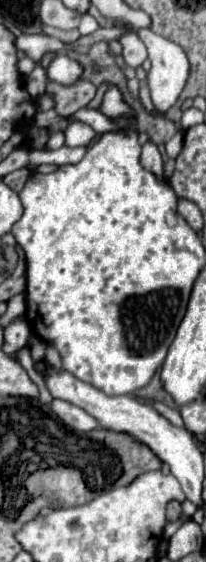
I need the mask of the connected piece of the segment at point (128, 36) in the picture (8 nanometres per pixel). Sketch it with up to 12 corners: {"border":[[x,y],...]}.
{"border":[[130,25],[118,43],[128,67],[136,69],[146,59],[146,47]]}

